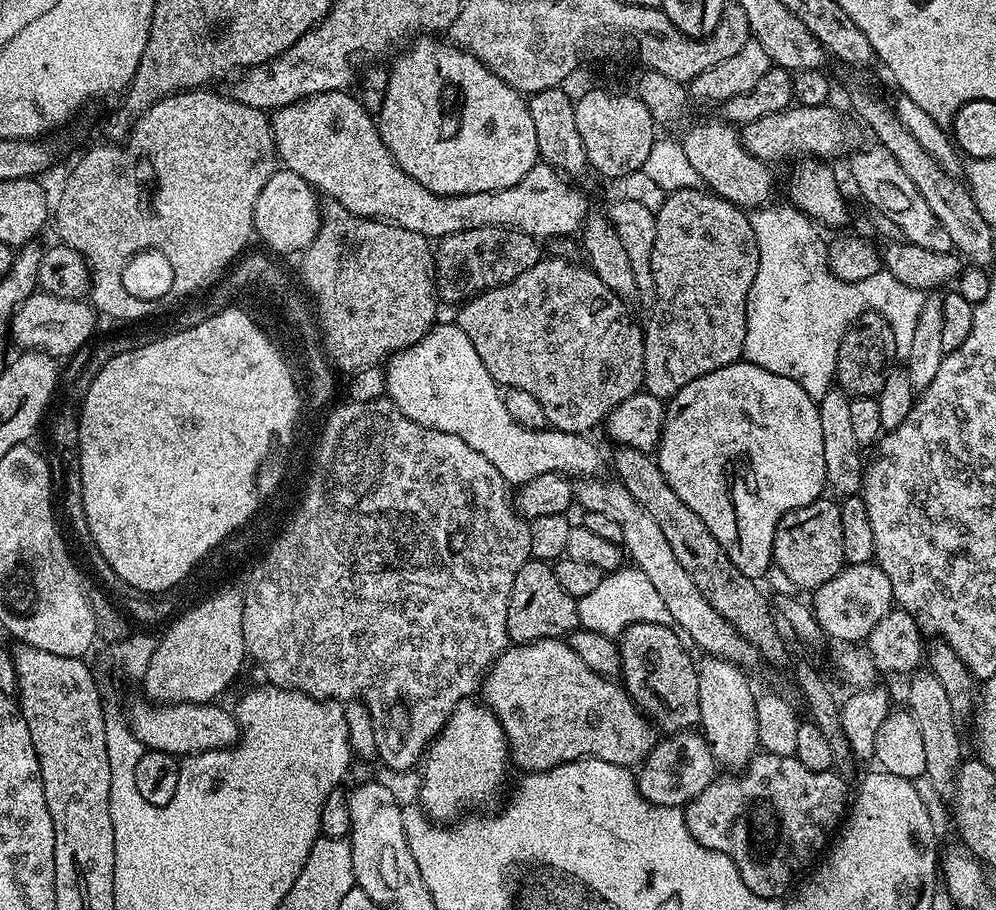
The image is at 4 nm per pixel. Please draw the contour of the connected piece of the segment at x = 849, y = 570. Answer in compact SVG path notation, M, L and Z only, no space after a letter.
M848 564L840 569L838 575L830 578L811 593L810 607L820 623L825 637L833 636L836 640L867 641L870 630L894 607L890 578L882 571L879 564Z

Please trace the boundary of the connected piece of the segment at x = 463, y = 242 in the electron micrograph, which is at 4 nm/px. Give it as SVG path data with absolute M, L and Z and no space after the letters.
M471 228L441 236L437 244L440 245L434 248L434 284L439 299L448 304L459 305L481 292L509 284L542 259L537 237L513 228Z

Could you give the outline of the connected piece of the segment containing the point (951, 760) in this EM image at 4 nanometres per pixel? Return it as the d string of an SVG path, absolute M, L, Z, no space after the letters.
M917 670L911 673L909 680L912 681L908 684L906 708L922 730L922 742L926 746L924 776L936 787L938 795L947 797L954 787L956 769L962 763L960 732L956 729L958 716L950 706L950 698L946 698L946 689L943 688L942 682L938 682L938 678L931 670Z

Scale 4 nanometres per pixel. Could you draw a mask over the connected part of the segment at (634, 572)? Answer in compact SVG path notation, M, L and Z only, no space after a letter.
M621 566L616 571L605 574L602 582L598 582L598 587L592 593L577 599L576 609L581 628L613 638L619 637L620 633L632 624L668 624L672 618L658 590L654 590L650 578L646 578L646 574L642 574L642 570L635 566Z

